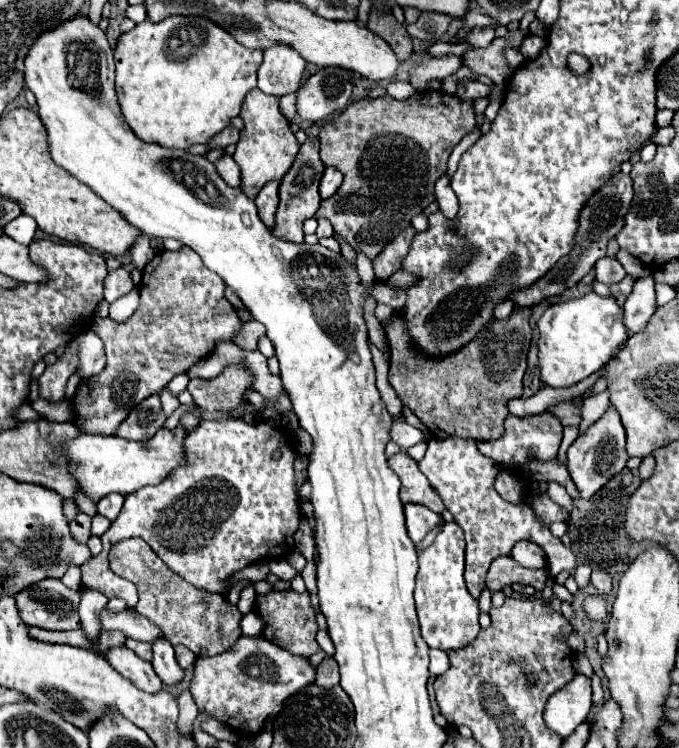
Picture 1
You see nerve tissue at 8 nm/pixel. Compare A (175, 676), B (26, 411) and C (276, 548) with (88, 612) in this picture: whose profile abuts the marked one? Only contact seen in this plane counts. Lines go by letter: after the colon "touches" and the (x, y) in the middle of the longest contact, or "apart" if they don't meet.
A: apart
B: apart
C: touches (97, 591)

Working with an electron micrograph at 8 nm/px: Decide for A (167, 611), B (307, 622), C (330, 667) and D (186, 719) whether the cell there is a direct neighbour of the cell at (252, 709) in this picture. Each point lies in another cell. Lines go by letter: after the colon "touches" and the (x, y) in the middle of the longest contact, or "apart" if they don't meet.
A: touches (222, 651)
B: touches (283, 648)
C: touches (314, 675)
D: touches (193, 700)

